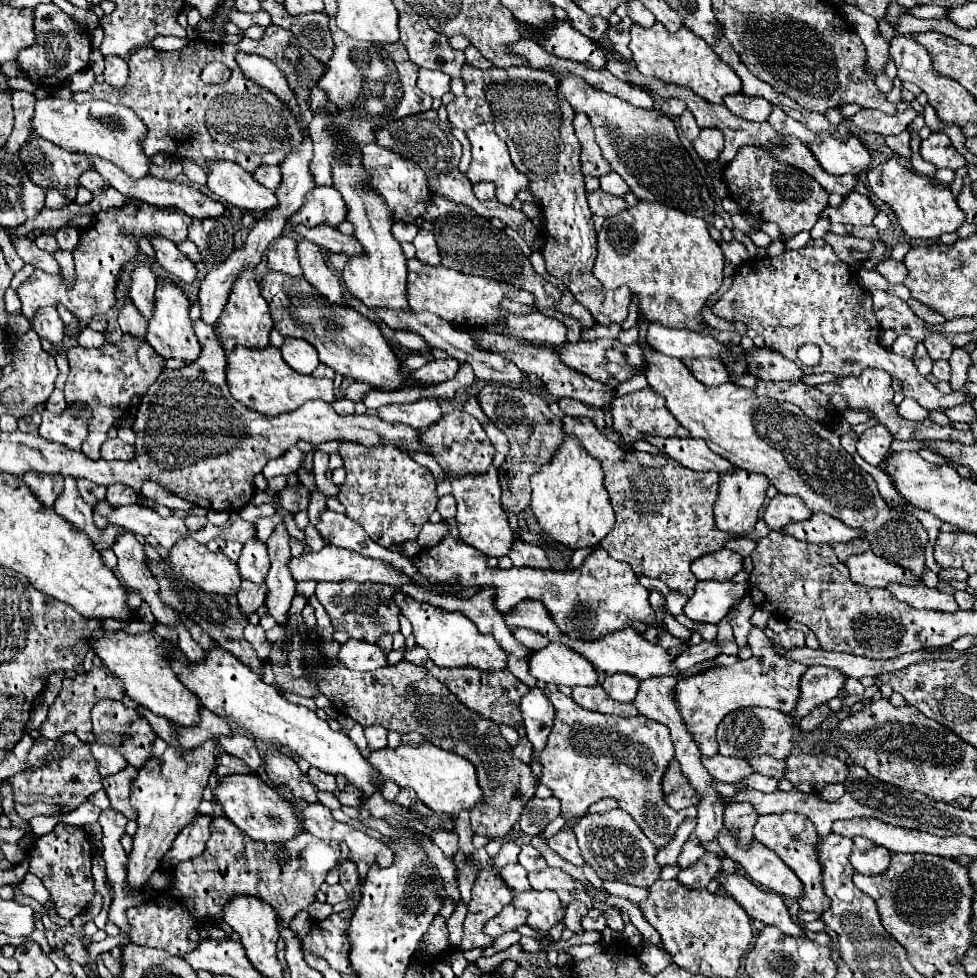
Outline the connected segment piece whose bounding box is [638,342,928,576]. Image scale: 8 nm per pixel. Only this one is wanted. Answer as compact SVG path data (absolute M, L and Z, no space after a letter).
M638 342L638 346L646 354L642 372L648 386L666 398L666 408L692 434L692 438L706 440L712 452L730 460L734 466L768 476L778 492L802 498L812 512L826 512L840 518L850 528L864 530L864 538L872 544L876 556L922 576L928 534L920 520L912 514L906 514L904 518L886 508L874 478L842 448L838 434L834 434L830 426L806 418L794 404L754 396L754 390L732 382L716 388L704 386L690 374L680 358L666 358L656 350L650 350L650 346L642 346L642 342Z

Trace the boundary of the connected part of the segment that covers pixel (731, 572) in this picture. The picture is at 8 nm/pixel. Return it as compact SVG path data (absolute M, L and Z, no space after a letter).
M718 550L692 562L692 574L698 580L732 580L742 570L742 556L732 550Z

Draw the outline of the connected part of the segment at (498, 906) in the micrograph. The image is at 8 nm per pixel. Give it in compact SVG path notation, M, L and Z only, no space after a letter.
M480 870L472 886L472 900L468 904L468 914L464 920L462 950L466 948L486 948L492 940L482 932L486 920L494 918L506 904L510 904L514 894L506 884L492 872Z

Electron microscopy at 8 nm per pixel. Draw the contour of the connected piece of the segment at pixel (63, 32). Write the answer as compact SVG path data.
M38 4L34 8L34 30L36 42L18 54L20 68L28 80L44 88L56 88L64 84L72 74L84 70L88 66L90 54L90 36L88 32L74 22L66 12L62 12L56 4Z

